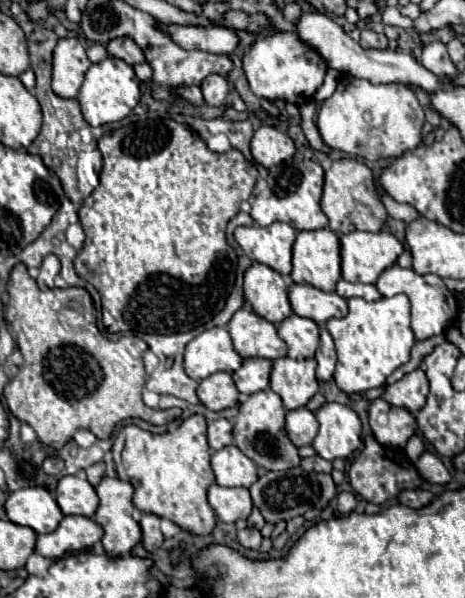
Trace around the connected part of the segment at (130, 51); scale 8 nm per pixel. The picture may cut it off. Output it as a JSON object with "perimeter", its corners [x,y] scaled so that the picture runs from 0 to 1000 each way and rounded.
{"perimeter":[[[247,64],[247,67],[239,67],[239,70],[230,74],[230,87],[234,87],[234,94],[243,94],[243,97],[269,100],[277,110],[299,107],[299,104],[312,100],[308,84],[299,84],[299,77],[290,74],[286,64]]]}

